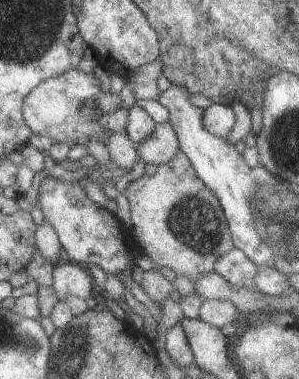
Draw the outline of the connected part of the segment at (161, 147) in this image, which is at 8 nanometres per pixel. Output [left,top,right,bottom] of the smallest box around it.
[138,122,178,164]

